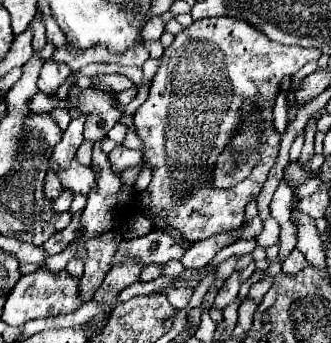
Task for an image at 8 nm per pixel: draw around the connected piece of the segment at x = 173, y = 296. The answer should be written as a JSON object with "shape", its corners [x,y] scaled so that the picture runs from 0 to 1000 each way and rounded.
{"shape":[[[489,837],[489,843],[477,843],[477,848],[459,848],[459,854],[483,854],[483,860],[502,860],[508,866],[508,878],[514,878],[514,889],[520,895],[532,895],[532,901],[550,901],[550,895],[562,895],[568,889],[568,878],[574,878],[574,866],[580,866],[580,843],[574,837]]]}

